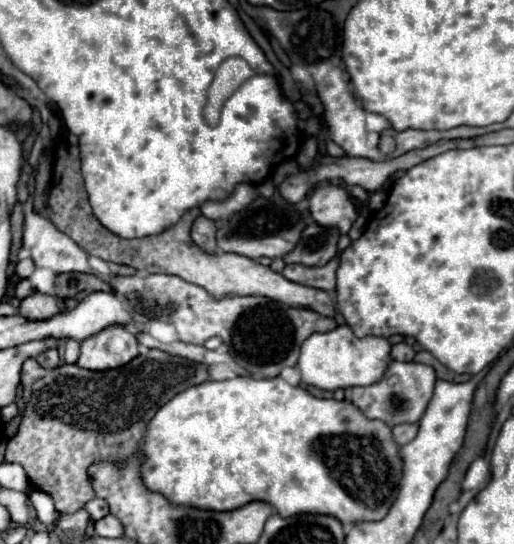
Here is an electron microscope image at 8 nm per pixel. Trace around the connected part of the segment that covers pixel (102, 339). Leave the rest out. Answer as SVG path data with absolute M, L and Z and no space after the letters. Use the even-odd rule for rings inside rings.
M110 327L82 341L78 367L108 371L130 363L138 355L138 339L124 327Z

